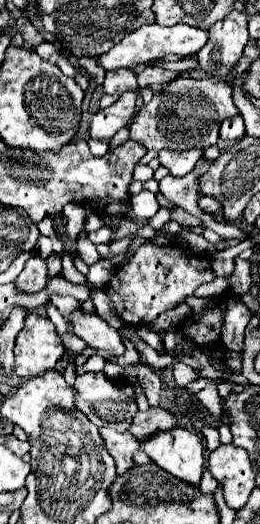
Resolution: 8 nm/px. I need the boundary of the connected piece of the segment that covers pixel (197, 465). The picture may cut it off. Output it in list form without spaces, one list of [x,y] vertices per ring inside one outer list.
[[[173,428],[143,442],[143,450],[153,464],[161,466],[189,486],[199,486],[203,474],[203,448],[197,434]]]

